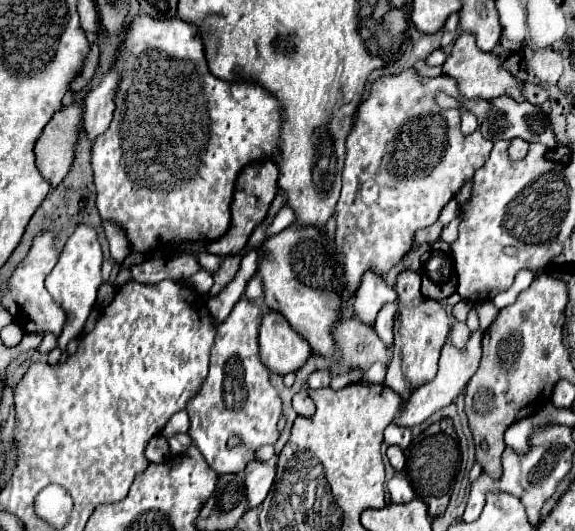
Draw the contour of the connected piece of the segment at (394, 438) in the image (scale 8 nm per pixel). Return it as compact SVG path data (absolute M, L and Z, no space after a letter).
M389 424L385 428L385 442L389 446L397 444L405 450L411 444L411 428L405 428L405 426L399 426L399 424Z

